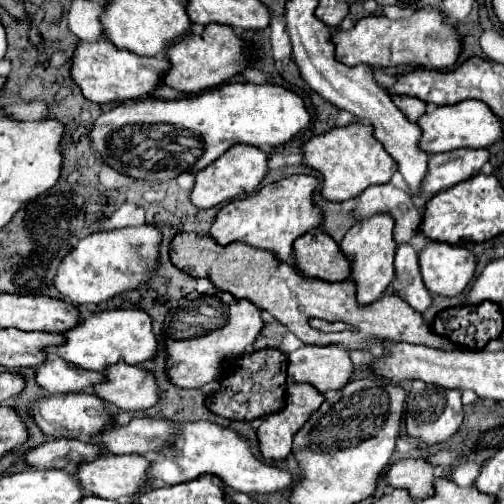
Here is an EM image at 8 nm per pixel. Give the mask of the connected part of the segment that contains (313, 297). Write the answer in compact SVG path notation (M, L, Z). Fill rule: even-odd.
M181 232L171 242L171 262L189 272L195 278L209 278L217 288L233 294L235 298L247 298L257 308L267 310L273 318L277 318L283 326L287 326L301 342L315 346L341 344L347 350L361 350L373 356L387 354L385 342L409 342L423 344L439 350L455 348L445 336L431 332L431 326L423 320L419 312L415 312L407 302L403 302L395 294L381 296L369 306L357 304L357 288L353 280L343 282L325 282L319 278L309 278L301 274L295 264L279 262L279 258L269 250L257 250L243 242L231 242L229 246L219 246L211 236ZM321 318L327 322L345 322L351 330L341 334L327 334L317 328L311 328L309 320Z

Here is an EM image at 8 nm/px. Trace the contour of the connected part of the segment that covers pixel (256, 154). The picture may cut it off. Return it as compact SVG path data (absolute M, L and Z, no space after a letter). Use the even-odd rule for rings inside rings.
M247 144L231 146L219 160L215 160L213 164L209 164L205 170L201 170L197 174L197 182L191 192L191 202L197 208L207 210L217 204L231 202L239 196L247 196L247 194L255 192L259 188L259 184L263 182L263 178L267 176L267 160L269 160L269 156L255 146L247 146Z

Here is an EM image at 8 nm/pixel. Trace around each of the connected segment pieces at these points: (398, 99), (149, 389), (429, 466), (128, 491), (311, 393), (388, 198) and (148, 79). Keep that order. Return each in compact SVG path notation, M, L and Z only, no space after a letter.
M395 94L393 96L393 102L399 106L399 110L411 120L411 122L417 122L425 112L427 112L427 104L419 98L413 98L413 96L401 96L401 94Z
M115 364L113 368L107 368L103 376L107 380L97 384L93 392L121 410L149 410L159 402L161 390L157 378L147 368Z
M423 458L397 460L395 464L391 464L387 472L387 482L393 488L407 488L415 500L423 500L435 494L435 488L433 488L437 480L435 470L437 470L437 464Z
M99 456L93 462L77 466L77 478L81 486L109 500L119 500L123 496L135 496L147 484L147 468L151 460L145 456Z
M289 384L285 392L285 408L265 418L265 422L259 426L257 436L261 442L261 452L269 460L285 460L291 454L291 444L295 438L295 432L303 428L303 424L309 420L311 412L317 412L317 408L323 404L323 394L317 392L317 388L311 388L311 384Z
M383 184L383 186L367 188L357 198L359 198L359 204L355 208L355 216L359 220L379 212L393 214L397 244L407 244L411 242L413 236L419 234L423 212L413 204L413 198L409 192L399 190L393 184Z
M109 40L99 42L81 42L73 54L73 80L81 88L83 96L97 104L111 104L111 102L125 102L137 100L143 96L153 94L157 86L163 84L163 72L167 72L169 60L165 56L143 58L125 48L113 48Z

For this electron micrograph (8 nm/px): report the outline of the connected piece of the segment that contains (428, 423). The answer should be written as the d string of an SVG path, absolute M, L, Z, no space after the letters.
M421 380L411 382L411 390L407 394L407 408L405 408L405 430L409 436L419 438L427 444L439 444L449 440L463 422L463 404L459 390L439 388L435 384L425 384Z

